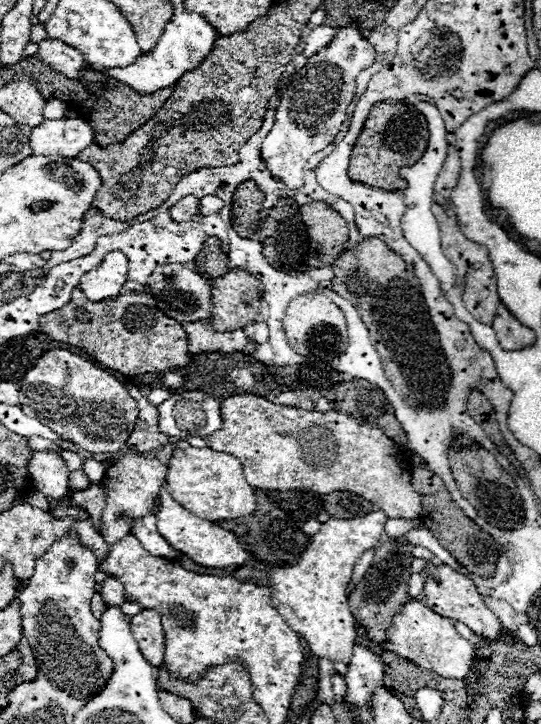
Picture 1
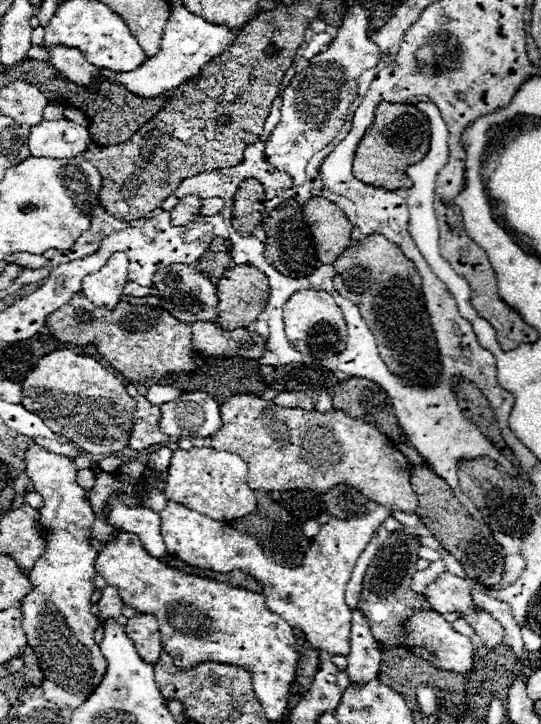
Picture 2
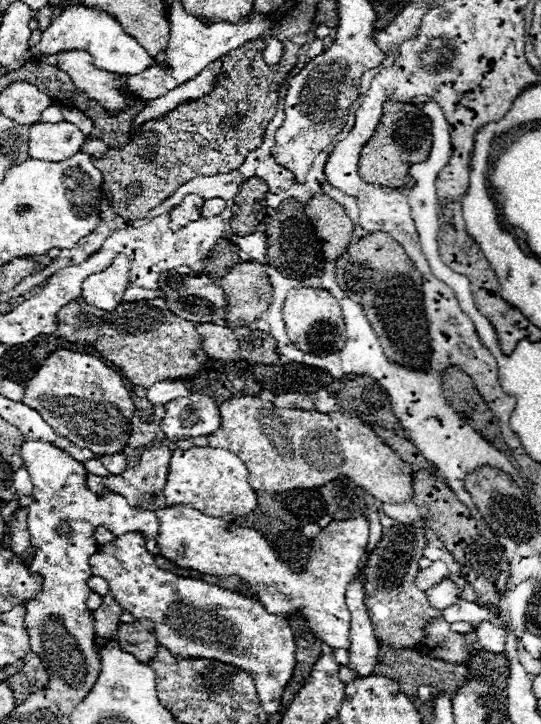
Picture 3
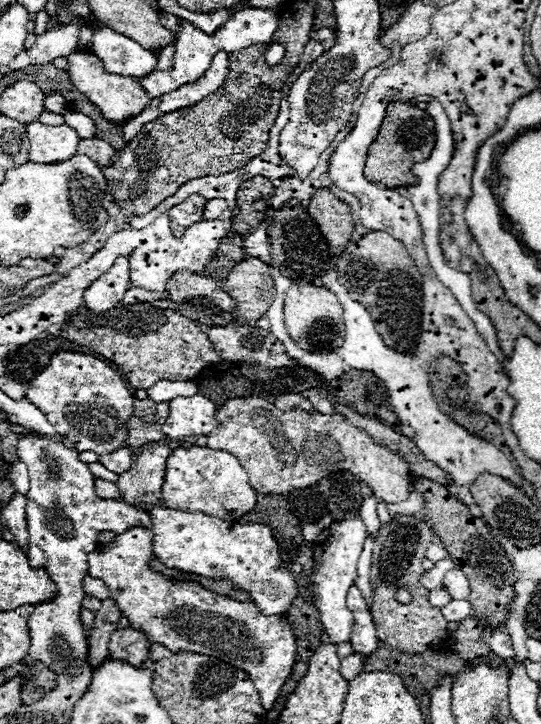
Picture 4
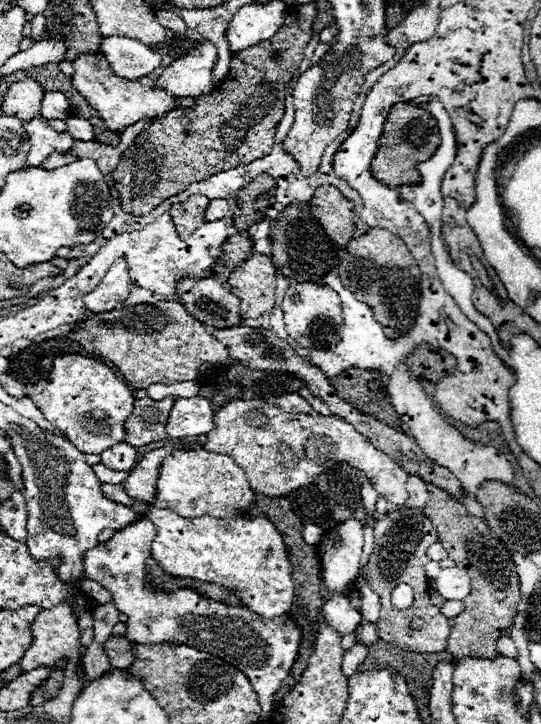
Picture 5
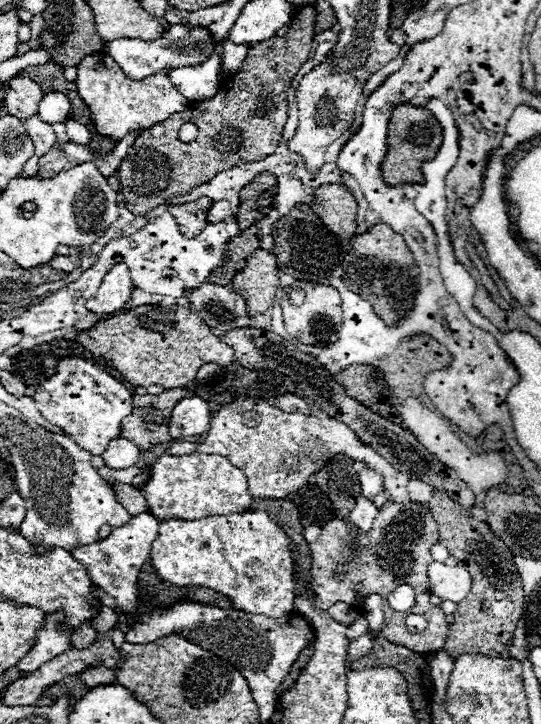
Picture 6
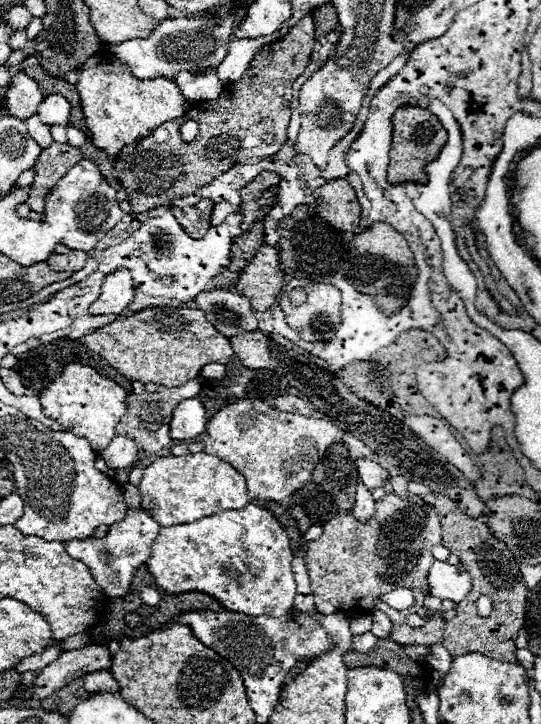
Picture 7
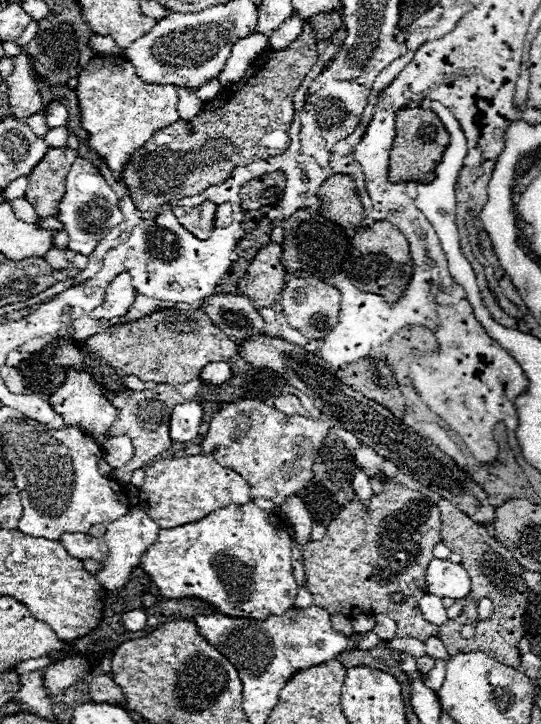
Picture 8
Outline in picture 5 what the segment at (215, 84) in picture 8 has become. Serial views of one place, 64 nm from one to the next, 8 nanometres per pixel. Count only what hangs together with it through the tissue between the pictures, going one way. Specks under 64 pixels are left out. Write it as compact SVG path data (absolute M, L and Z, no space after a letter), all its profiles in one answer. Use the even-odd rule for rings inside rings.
M186 38L188 52L174 60L172 66L156 80L156 90L166 90L176 96L192 94L202 96L212 92L212 68L216 62L216 46L212 42L198 42L196 38Z

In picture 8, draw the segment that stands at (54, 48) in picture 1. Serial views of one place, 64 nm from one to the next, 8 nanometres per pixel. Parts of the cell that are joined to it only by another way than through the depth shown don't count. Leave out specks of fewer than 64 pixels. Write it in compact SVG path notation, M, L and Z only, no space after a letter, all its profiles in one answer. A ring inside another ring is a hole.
M94 56L80 72L76 92L82 128L88 132L88 146L106 160L116 180L120 180L120 174L136 148L144 146L156 130L180 118L178 90L180 86L174 84L162 86L142 82L136 76L134 66L120 56Z

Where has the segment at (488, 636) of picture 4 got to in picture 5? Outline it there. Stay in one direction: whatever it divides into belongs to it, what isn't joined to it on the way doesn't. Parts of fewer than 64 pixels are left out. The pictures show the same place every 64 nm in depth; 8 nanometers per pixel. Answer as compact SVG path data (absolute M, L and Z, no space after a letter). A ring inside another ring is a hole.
M502 636L496 640L496 650L500 656L504 658L518 658L518 652L516 652L516 646L514 642L508 638L508 636Z

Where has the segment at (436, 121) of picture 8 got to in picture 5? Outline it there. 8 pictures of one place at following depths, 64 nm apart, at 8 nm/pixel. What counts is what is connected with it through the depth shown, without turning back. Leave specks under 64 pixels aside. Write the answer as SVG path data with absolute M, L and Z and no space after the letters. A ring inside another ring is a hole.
M400 102L394 104L386 122L384 122L384 134L380 138L376 156L370 162L372 176L386 184L386 186L404 186L404 184L418 184L420 174L416 172L416 164L428 160L440 144L440 134L436 128L436 120L426 110L410 104Z

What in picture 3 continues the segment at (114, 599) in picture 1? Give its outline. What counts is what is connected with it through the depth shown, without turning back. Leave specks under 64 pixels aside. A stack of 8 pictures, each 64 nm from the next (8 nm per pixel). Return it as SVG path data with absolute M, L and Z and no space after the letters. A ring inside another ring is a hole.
M108 592L104 598L102 598L102 604L98 610L92 612L94 620L96 620L96 646L100 648L106 638L114 636L116 628L118 628L118 620L120 620L120 614L122 614L122 606L114 600L114 596Z

